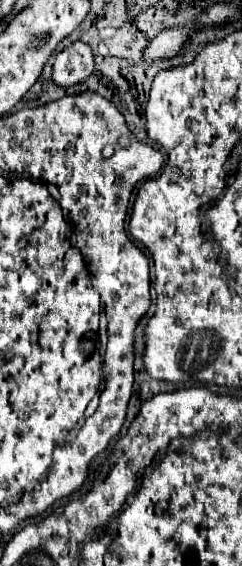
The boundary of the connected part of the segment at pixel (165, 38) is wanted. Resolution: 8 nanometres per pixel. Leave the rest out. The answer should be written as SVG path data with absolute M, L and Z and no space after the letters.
M175 27L165 29L161 35L157 35L151 45L145 49L147 59L165 59L173 57L183 49L183 43L187 41L187 35L191 33L189 27Z

